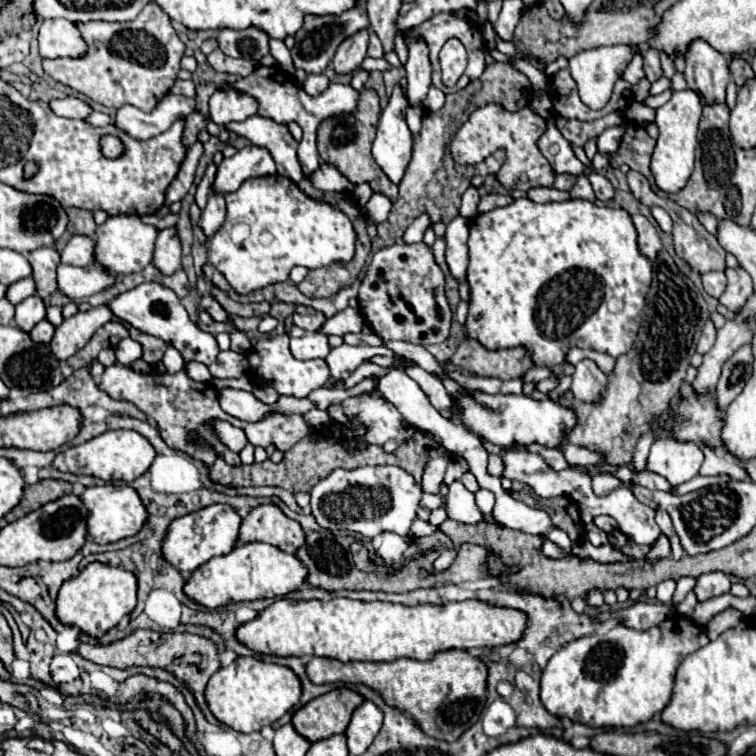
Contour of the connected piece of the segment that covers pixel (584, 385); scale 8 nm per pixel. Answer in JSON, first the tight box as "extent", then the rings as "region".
{"extent":[572,361,608,403],"region":[[[580,361],[572,375],[572,393],[580,401],[598,403],[608,385],[608,375],[602,373],[594,361]]]}

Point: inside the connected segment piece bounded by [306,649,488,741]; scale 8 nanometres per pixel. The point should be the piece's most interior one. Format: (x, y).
(444, 696)

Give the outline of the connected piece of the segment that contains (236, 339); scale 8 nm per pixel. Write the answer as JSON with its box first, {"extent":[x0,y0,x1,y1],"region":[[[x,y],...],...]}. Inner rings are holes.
{"extent":[230,331,252,351],"region":[[[236,331],[236,333],[232,333],[230,335],[230,339],[232,339],[232,345],[230,345],[230,349],[232,351],[248,351],[250,347],[252,347],[252,343],[250,343],[250,339],[244,335],[244,333],[240,333],[240,331]]]}

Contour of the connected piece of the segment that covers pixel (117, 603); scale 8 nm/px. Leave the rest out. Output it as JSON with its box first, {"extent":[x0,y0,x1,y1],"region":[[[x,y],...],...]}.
{"extent":[56,563,136,637],"region":[[[90,563],[80,575],[62,583],[56,601],[56,617],[62,625],[80,627],[82,633],[102,637],[106,631],[118,625],[118,621],[136,607],[136,577],[122,567],[110,567],[104,563]]]}

